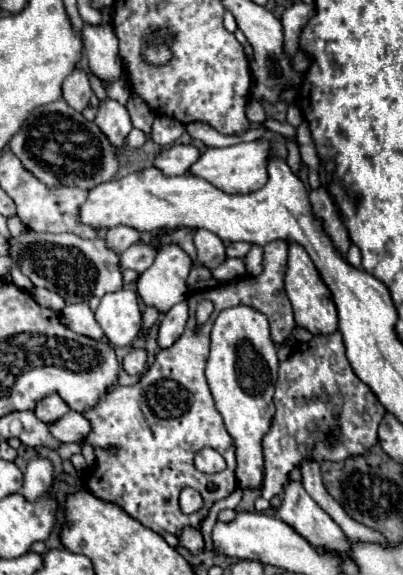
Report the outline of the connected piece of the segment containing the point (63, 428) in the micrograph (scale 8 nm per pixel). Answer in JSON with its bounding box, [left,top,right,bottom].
[50,410,92,442]

